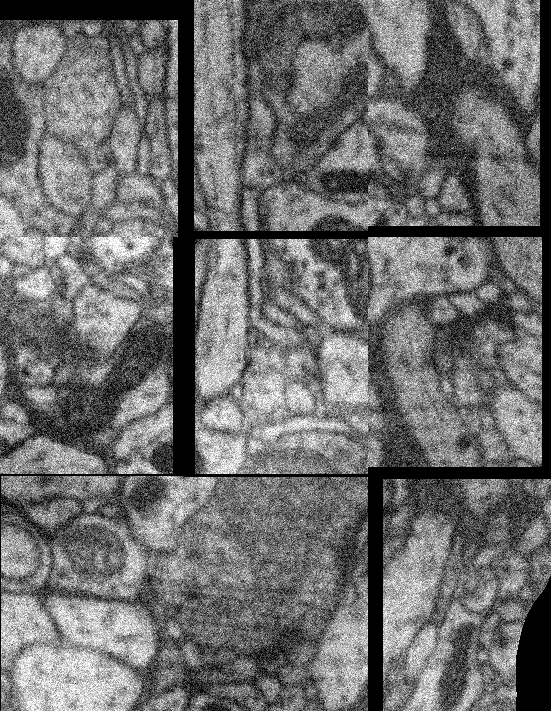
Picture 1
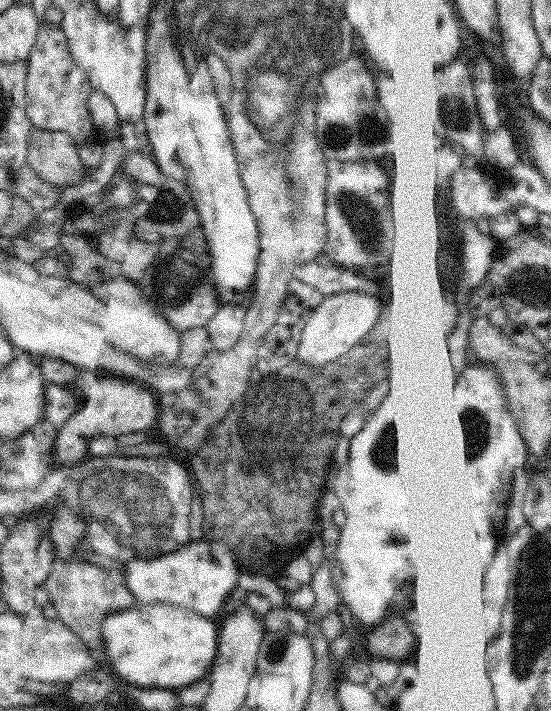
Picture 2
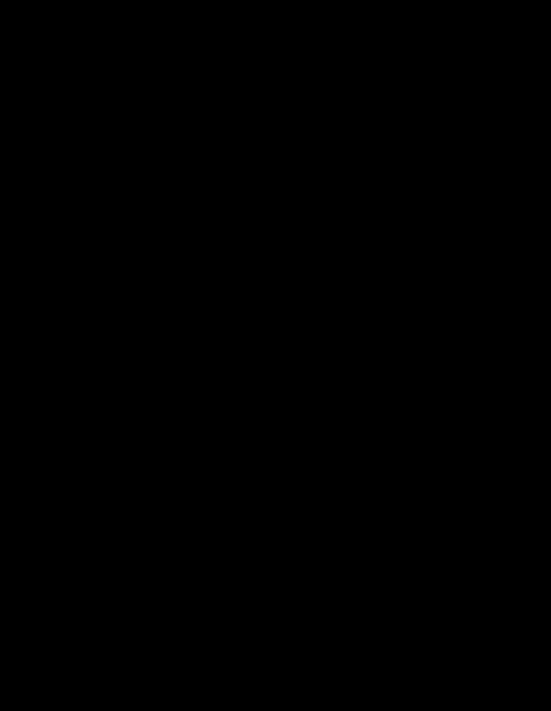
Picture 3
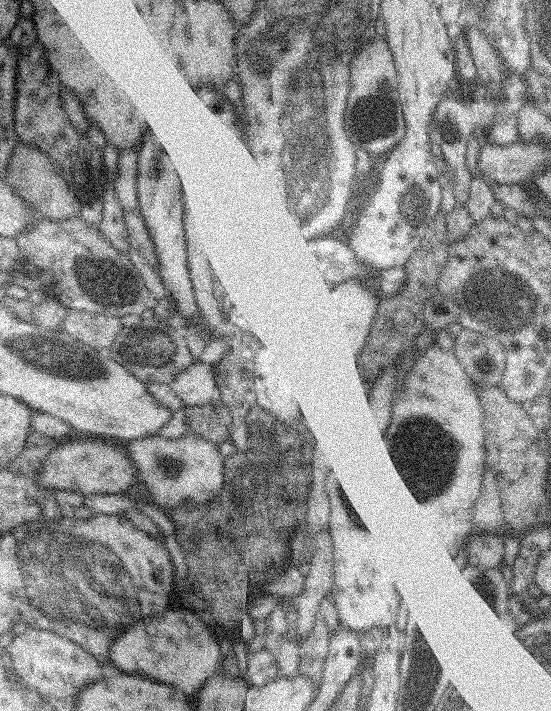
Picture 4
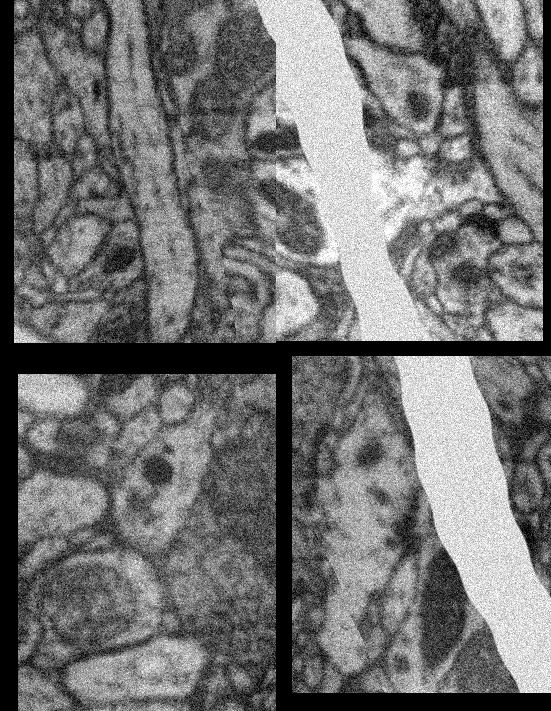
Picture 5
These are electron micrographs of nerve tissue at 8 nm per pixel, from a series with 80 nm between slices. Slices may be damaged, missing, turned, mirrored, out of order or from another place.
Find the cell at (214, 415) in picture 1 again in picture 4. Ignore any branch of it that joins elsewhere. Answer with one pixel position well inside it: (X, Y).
(195, 386)

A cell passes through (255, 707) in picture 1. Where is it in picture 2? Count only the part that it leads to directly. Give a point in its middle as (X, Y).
(290, 620)

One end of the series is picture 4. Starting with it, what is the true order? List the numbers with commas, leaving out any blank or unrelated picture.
4, 2, 5, 1

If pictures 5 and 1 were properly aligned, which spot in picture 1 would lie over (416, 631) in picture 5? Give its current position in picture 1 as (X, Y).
(425, 695)

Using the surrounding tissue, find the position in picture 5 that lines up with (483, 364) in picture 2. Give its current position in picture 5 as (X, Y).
(387, 372)

